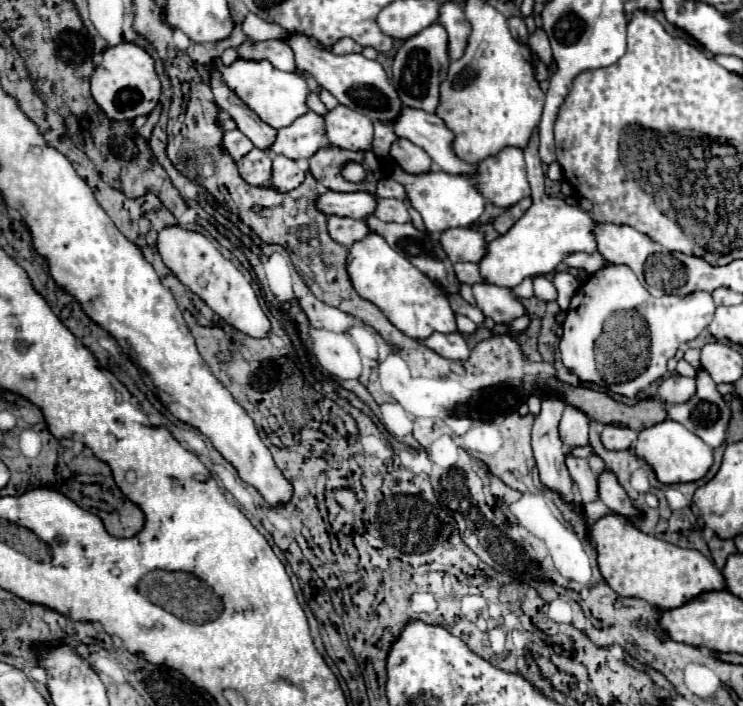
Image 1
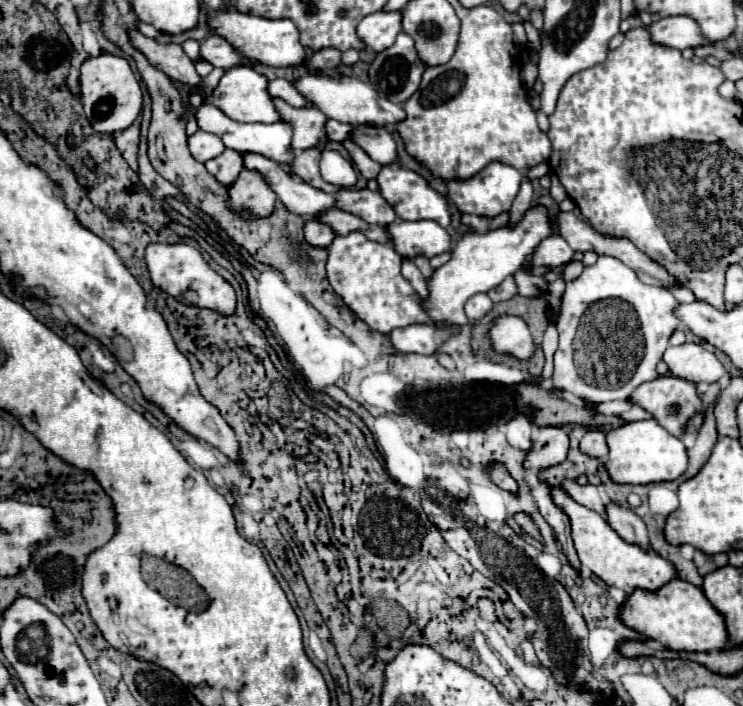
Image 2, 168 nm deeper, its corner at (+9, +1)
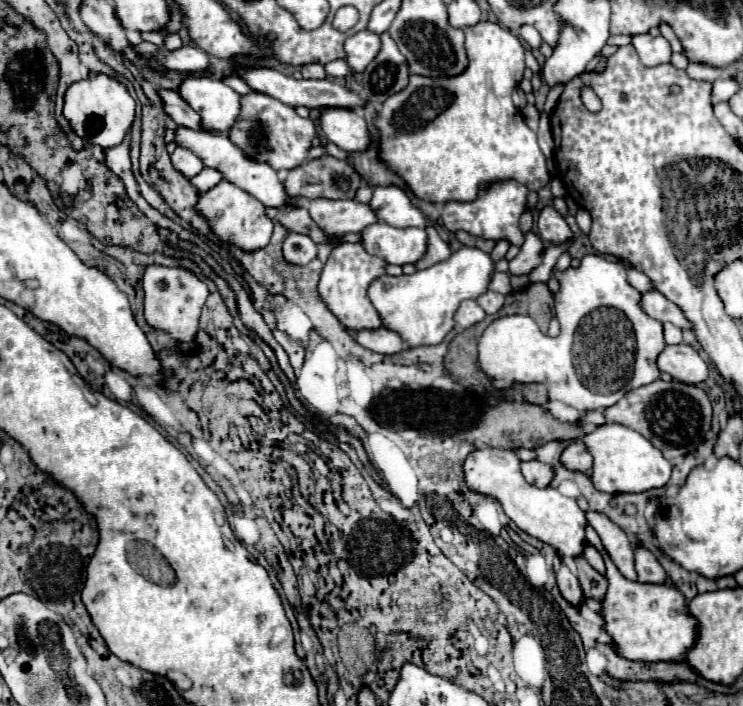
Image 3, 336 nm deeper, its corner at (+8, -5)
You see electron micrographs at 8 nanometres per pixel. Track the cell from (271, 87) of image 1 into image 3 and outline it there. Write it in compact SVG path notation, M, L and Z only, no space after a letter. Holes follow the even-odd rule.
M190 76L180 86L180 96L202 116L208 130L228 132L240 116L240 94L222 80Z

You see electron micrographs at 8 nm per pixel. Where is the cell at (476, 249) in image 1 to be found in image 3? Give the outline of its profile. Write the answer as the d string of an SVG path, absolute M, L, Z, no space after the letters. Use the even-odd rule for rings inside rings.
M376 222L362 232L364 248L388 264L414 264L428 250L428 234L420 228L396 228Z

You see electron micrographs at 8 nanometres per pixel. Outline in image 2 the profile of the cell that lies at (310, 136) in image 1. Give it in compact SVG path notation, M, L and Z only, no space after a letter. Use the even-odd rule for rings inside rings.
M203 102L197 112L195 112L195 120L199 130L215 134L221 138L221 142L225 144L225 148L233 148L237 152L255 152L261 156L267 156L279 164L285 164L289 158L293 158L295 150L291 148L291 126L283 124L283 122L275 122L275 124L241 124L235 120L227 120L227 116L223 116L223 112L219 112L217 108L211 108L211 104Z

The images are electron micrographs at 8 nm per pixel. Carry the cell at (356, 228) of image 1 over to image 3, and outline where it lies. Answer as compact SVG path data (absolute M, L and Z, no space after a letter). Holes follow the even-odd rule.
M288 234L284 240L284 258L292 264L310 264L318 254L316 244L306 234Z

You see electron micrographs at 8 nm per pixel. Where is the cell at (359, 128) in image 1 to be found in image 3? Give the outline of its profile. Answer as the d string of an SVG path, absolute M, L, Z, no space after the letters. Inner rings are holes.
M252 92L242 96L240 116L228 132L228 138L238 144L250 158L266 162L274 170L290 170L308 160L308 150L316 138L316 124L310 118L300 118L294 108L284 106L280 100L268 94Z

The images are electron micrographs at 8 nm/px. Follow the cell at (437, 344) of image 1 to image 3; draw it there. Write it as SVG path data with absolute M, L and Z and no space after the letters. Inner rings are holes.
M376 328L376 330L360 330L356 334L356 340L368 348L368 350L374 350L378 354L398 354L398 352L404 352L408 350L408 342L404 342L400 338L400 334L396 334L394 330L388 330L388 328Z

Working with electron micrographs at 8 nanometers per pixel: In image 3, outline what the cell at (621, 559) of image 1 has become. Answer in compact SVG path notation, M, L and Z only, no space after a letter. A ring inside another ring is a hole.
M478 446L464 462L464 476L470 490L500 500L506 516L524 532L554 546L564 558L582 558L586 540L586 516L574 498L562 496L556 488L538 488L524 480L520 474L520 460L510 450Z

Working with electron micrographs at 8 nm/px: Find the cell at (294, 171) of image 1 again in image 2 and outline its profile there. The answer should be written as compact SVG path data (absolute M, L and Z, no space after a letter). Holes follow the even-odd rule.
M243 170L227 188L227 208L235 214L267 218L275 208L275 192L267 188L259 172Z

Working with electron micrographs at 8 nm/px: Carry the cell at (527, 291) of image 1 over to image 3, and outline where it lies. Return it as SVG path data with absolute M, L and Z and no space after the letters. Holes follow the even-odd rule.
M488 290L488 292L484 292L476 302L484 308L486 314L496 314L496 312L502 308L502 304L504 304L504 296L498 294L498 292Z

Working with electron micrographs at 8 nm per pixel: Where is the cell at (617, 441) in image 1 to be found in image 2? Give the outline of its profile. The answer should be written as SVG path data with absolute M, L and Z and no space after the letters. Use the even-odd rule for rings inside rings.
M587 430L585 436L579 442L579 450L591 458L597 458L601 462L607 460L607 442L605 442L605 432L599 430Z

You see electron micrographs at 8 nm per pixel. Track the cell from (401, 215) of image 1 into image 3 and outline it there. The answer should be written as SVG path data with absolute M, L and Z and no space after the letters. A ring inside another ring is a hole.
M310 200L312 220L332 236L344 236L346 232L362 232L366 226L374 224L376 212L370 204L358 200Z

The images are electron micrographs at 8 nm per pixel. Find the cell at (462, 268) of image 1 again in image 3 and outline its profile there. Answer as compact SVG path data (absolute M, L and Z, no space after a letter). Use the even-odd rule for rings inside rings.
M426 228L428 232L428 250L424 254L424 258L420 258L420 262L416 262L418 270L426 270L438 262L444 262L450 258L450 246L438 236L438 232L434 228Z

